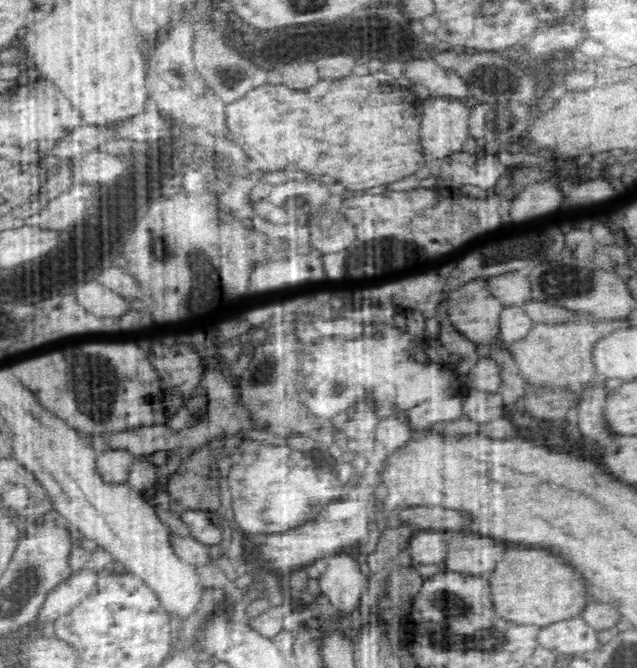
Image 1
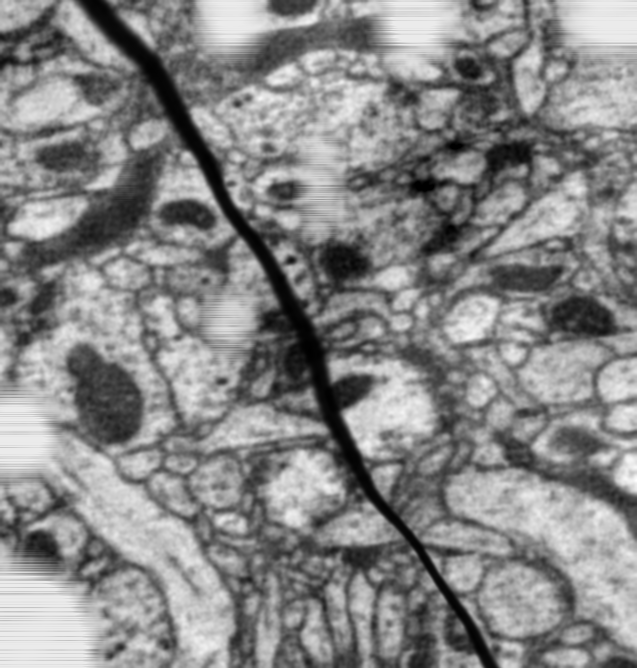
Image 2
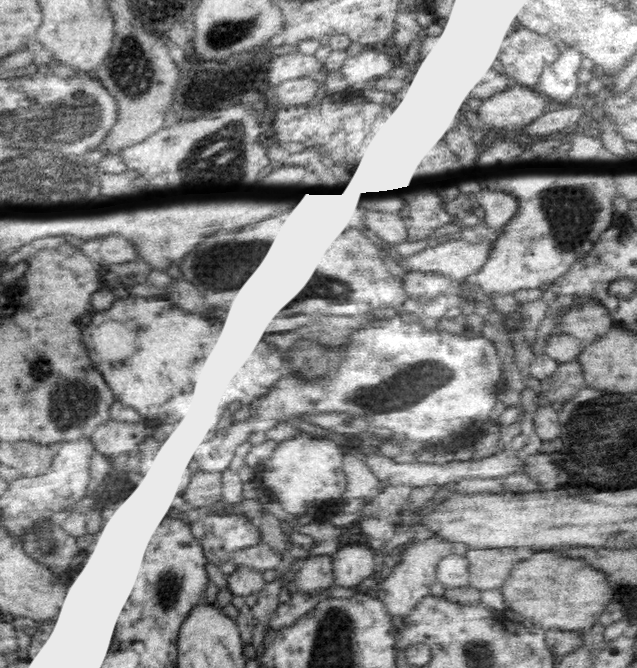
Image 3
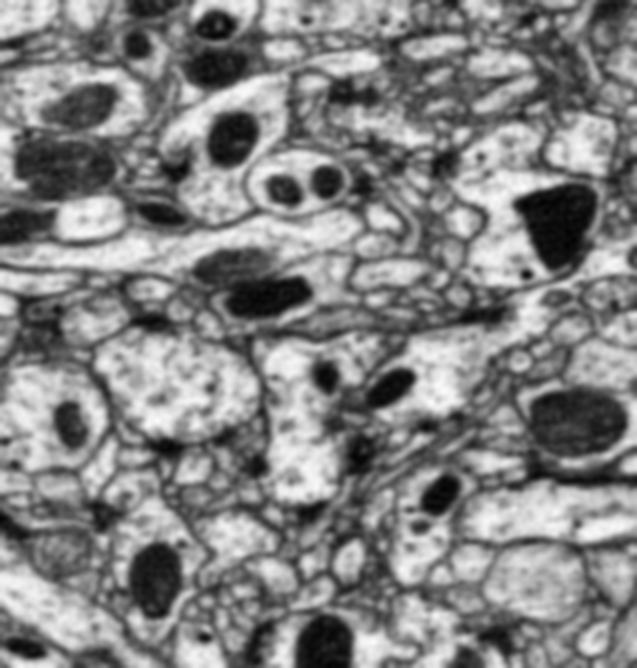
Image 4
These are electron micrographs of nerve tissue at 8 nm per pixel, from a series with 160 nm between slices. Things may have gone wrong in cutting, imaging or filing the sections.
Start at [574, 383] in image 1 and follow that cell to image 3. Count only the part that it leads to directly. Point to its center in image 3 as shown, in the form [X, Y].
[623, 362]

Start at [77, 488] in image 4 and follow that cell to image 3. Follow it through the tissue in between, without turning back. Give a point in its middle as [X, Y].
[30, 459]

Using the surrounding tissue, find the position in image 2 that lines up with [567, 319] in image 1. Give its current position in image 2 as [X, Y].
[563, 343]

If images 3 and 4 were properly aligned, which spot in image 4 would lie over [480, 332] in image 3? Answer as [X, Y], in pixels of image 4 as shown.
[453, 333]

